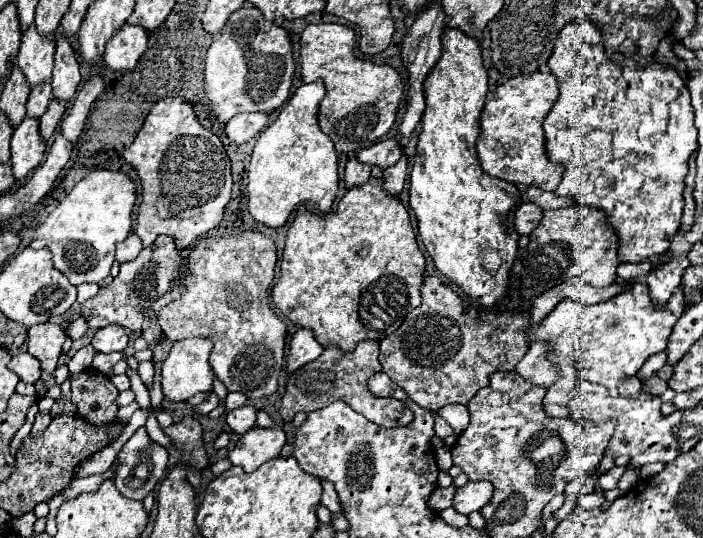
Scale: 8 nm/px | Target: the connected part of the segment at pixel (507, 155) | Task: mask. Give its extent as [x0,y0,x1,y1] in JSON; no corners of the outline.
[476,70,564,190]

